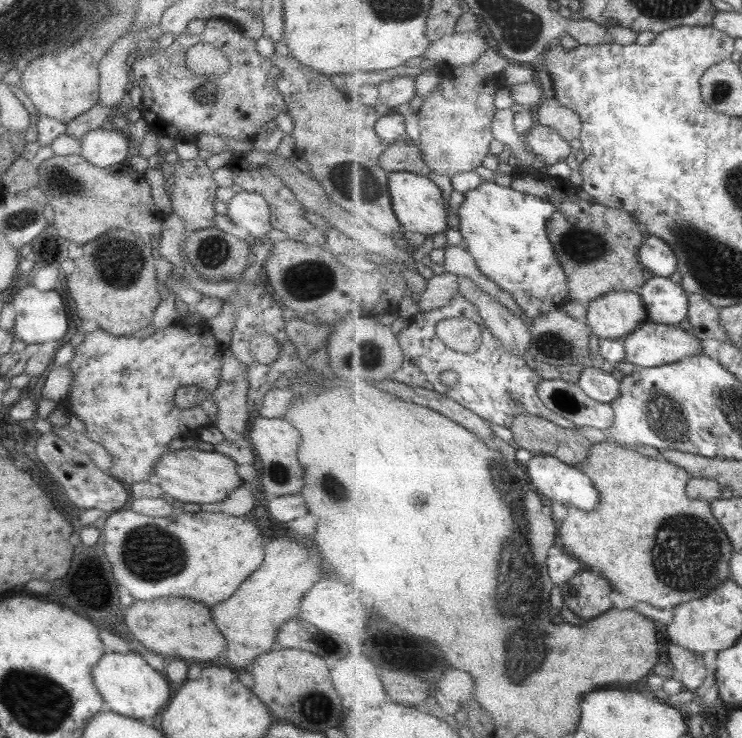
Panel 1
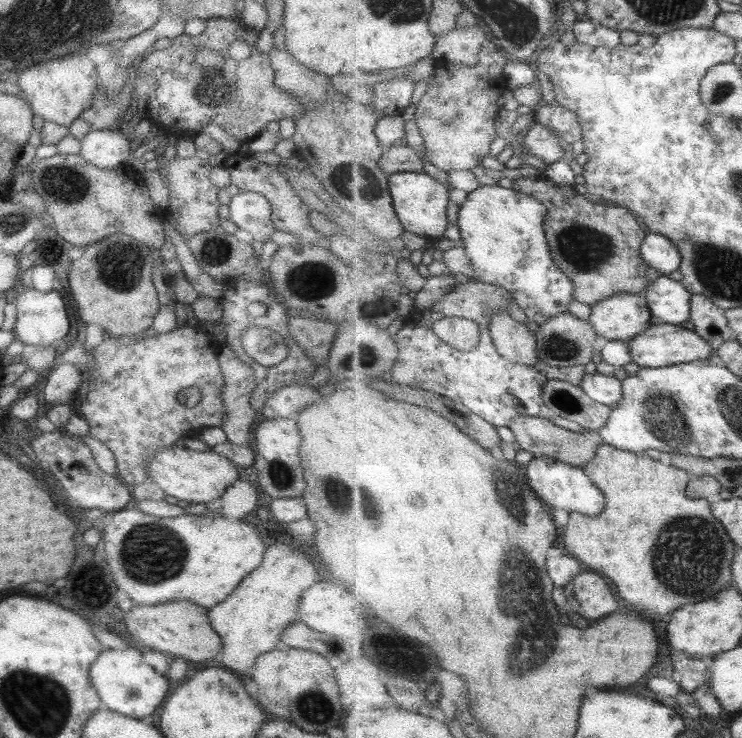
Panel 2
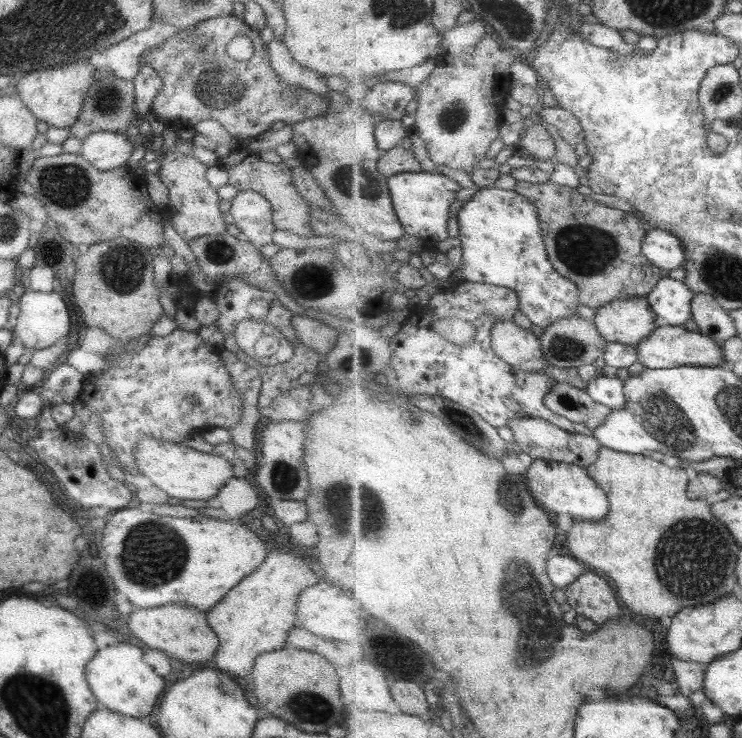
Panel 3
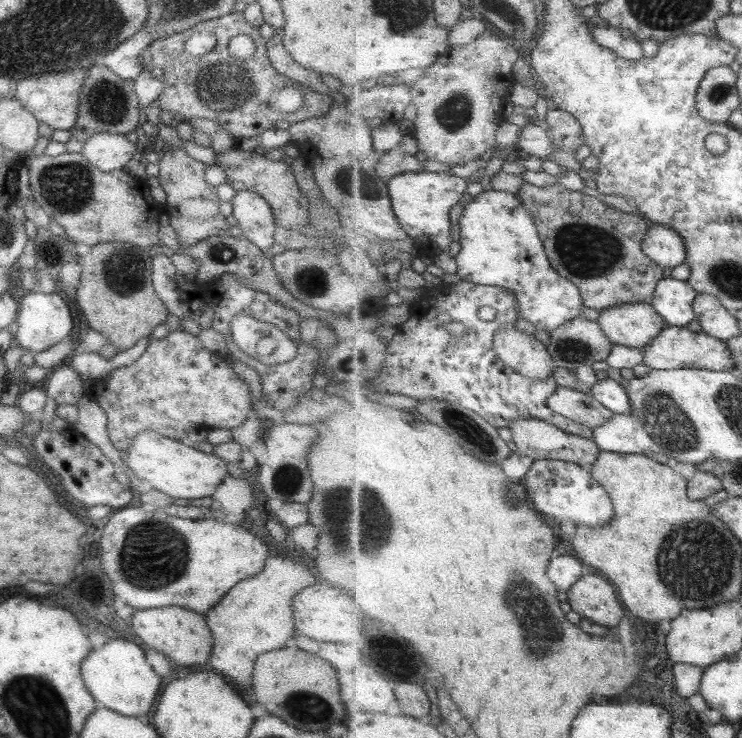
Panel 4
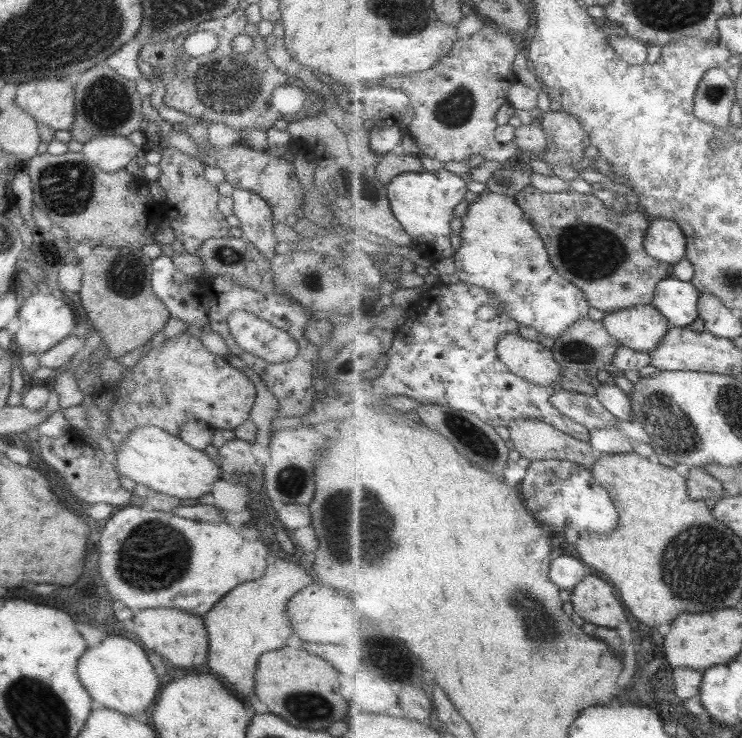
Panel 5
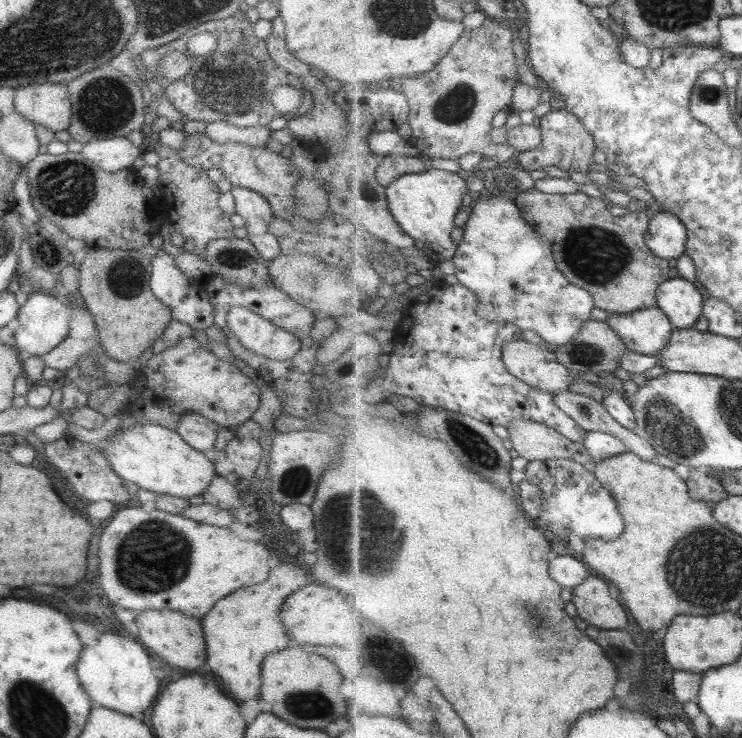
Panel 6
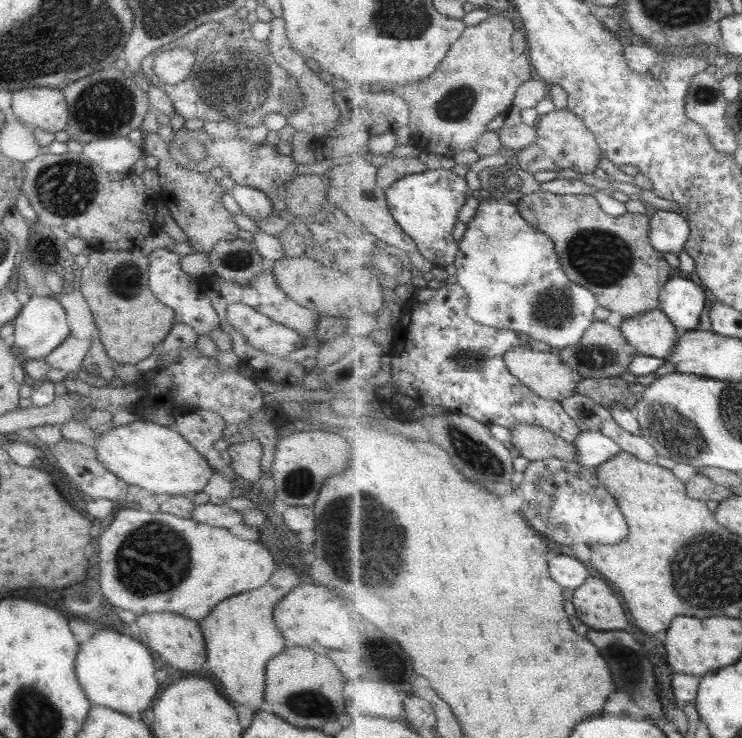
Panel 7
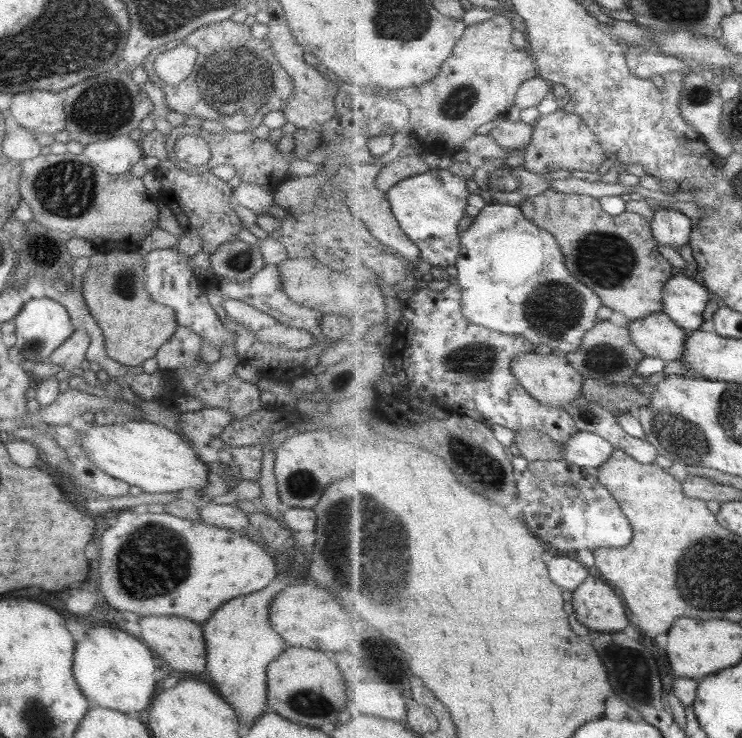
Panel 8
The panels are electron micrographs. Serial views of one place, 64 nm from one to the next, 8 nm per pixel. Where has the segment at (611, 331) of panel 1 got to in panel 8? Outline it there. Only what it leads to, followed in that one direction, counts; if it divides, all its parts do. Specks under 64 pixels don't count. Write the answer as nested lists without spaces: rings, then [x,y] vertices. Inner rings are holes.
[[[659,312],[630,322],[632,338],[648,357],[680,361],[689,335],[668,313]]]

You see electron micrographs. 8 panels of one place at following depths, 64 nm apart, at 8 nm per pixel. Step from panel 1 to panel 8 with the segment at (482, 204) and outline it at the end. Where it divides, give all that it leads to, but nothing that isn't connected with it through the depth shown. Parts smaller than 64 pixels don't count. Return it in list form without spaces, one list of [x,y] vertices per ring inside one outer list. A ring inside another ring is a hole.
[[[494,201],[483,208],[476,217],[468,230],[463,234],[463,255],[459,258],[457,268],[459,271],[458,282],[463,286],[463,311],[469,319],[477,325],[497,330],[504,334],[515,334],[529,338],[535,345],[546,344],[552,349],[561,350],[564,355],[578,350],[583,345],[584,337],[598,325],[601,320],[598,318],[598,310],[605,304],[603,298],[592,287],[584,284],[579,278],[576,278],[570,270],[568,270],[567,256],[564,255],[563,247],[559,243],[559,239],[555,237],[551,231],[544,230],[534,221],[523,213],[522,206],[516,206],[513,203],[500,203]]]

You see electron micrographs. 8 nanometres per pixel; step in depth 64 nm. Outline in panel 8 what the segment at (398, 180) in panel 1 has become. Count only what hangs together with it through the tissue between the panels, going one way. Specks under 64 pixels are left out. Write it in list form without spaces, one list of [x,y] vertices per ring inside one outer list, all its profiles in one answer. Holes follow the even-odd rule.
[[[432,169],[427,173],[403,180],[389,190],[396,218],[410,238],[422,249],[424,264],[435,267],[457,266],[463,255],[463,237],[458,230],[466,216],[470,188],[468,179],[454,174],[449,169]]]

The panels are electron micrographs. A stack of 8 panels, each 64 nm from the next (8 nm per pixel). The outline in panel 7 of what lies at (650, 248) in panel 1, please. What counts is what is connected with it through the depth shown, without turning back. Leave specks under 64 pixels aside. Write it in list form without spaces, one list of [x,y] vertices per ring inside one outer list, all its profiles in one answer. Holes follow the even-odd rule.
[[[658,210],[651,217],[651,239],[656,250],[680,255],[690,240],[690,221],[673,211]]]

